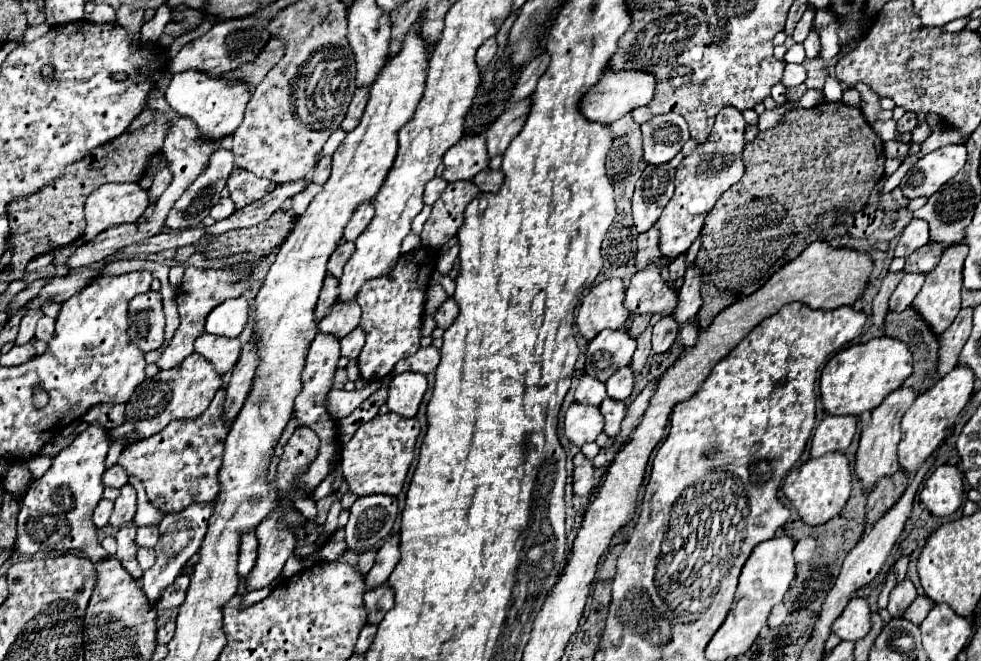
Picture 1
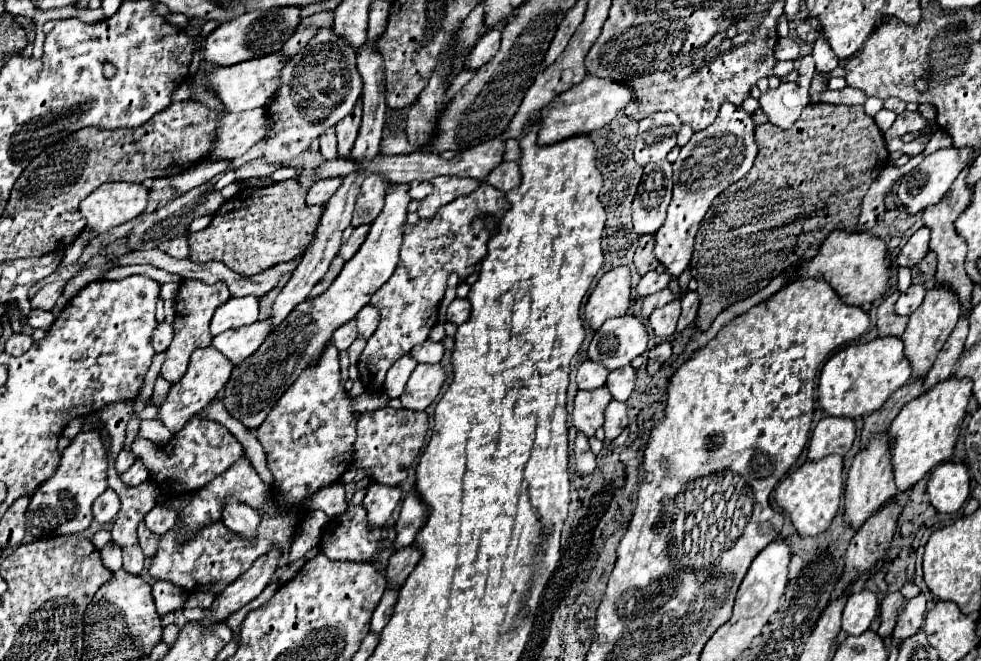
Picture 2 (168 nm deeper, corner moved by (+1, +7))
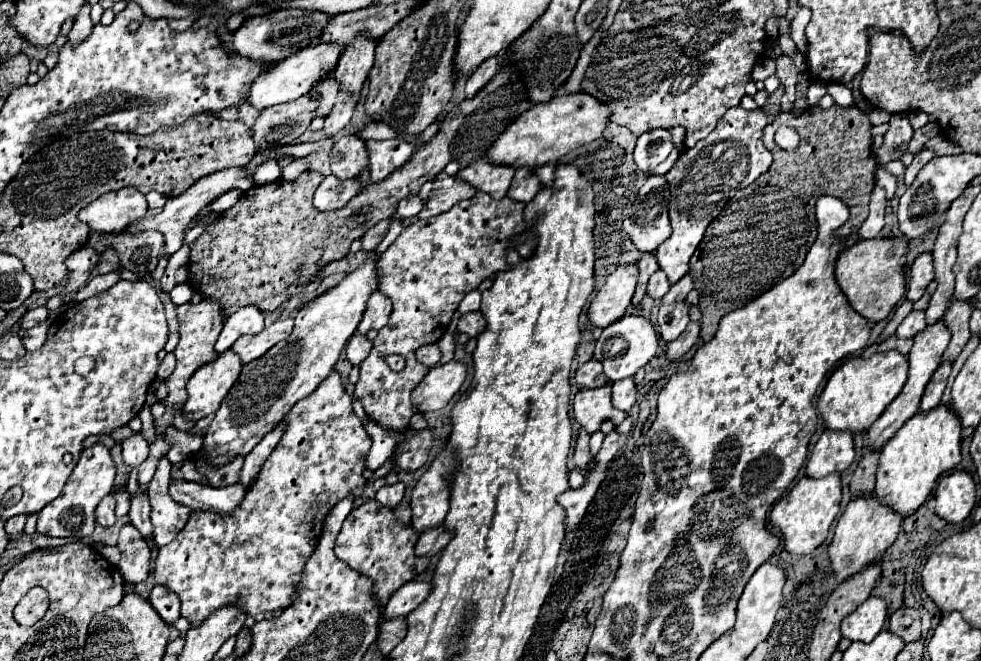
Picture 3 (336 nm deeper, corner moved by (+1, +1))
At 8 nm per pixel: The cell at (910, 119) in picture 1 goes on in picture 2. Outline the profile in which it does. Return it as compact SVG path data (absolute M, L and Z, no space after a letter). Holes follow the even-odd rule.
M906 111L906 113L902 113L902 115L896 117L894 125L892 125L884 135L886 135L888 139L890 139L890 137L902 137L902 135L906 135L906 133L918 133L918 131L922 131L926 125L928 125L928 121L926 121L920 113Z

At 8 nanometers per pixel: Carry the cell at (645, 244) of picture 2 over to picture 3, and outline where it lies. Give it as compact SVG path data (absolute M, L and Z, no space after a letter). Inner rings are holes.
M644 253L642 259L638 261L638 269L640 269L640 277L638 277L638 285L636 285L636 293L634 293L632 305L640 303L640 299L646 295L646 283L650 279L650 275L660 269L658 261L656 261L656 255L654 253Z

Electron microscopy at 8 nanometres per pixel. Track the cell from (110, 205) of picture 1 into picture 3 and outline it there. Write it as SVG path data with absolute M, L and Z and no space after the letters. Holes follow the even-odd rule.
M124 187L114 193L104 193L90 205L86 205L78 219L88 223L90 229L116 233L142 219L148 211L144 195L136 187Z

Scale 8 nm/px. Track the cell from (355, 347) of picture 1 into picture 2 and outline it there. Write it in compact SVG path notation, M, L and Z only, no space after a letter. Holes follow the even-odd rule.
M366 305L362 311L358 311L358 315L356 315L356 323L358 323L358 337L368 339L368 337L376 331L378 321L380 321L380 313L378 313L378 309L376 309L376 307Z

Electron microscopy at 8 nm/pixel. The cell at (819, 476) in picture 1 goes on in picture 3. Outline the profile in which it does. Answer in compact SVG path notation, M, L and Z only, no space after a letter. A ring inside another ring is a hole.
M840 473L826 475L822 479L802 477L784 497L780 497L772 507L770 521L776 527L780 527L780 531L784 533L786 551L798 553L798 555L808 555L818 545L822 545L824 539L828 537L832 521L840 513L840 501L842 501Z

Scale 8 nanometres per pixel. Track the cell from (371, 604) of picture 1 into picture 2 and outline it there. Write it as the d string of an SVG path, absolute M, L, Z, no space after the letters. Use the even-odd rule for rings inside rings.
M414 545L398 549L388 561L388 587L402 585L402 581L406 581L406 577L412 573L418 561L420 561L420 553L418 549L414 549Z

